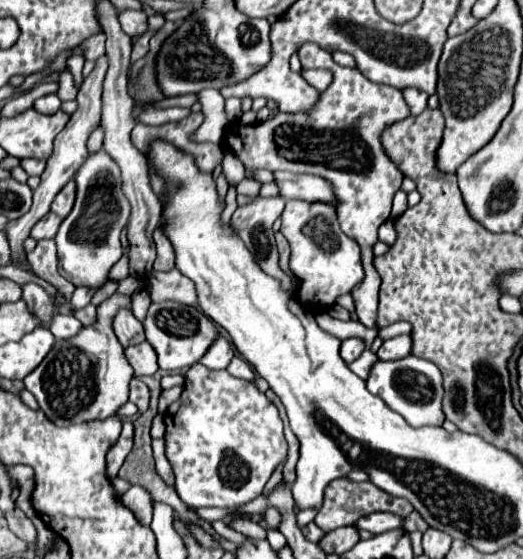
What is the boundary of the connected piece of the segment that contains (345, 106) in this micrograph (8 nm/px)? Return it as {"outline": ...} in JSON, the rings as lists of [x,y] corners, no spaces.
{"outline":[[[305,43],[299,49],[299,59],[305,69],[329,69],[333,71],[333,83],[319,95],[317,103],[313,109],[305,113],[275,113],[267,121],[253,123],[253,125],[233,125],[229,127],[227,135],[227,151],[231,151],[243,165],[245,165],[245,177],[253,179],[253,173],[259,169],[269,169],[269,171],[291,171],[291,173],[313,173],[329,179],[335,185],[337,193],[337,215],[339,215],[339,225],[341,231],[345,231],[347,237],[355,239],[361,247],[361,261],[365,267],[365,279],[353,287],[351,297],[355,301],[355,313],[359,321],[365,327],[373,327],[373,319],[377,317],[377,289],[381,283],[381,277],[377,269],[373,267],[373,245],[377,243],[377,229],[379,225],[389,217],[391,213],[391,201],[393,195],[399,191],[403,175],[395,165],[385,157],[383,147],[379,143],[381,131],[395,123],[401,121],[409,115],[409,107],[405,105],[405,99],[401,97],[399,89],[393,89],[391,85],[381,85],[369,81],[359,69],[349,69],[341,67],[333,61],[331,53],[321,49],[319,45]]]}

